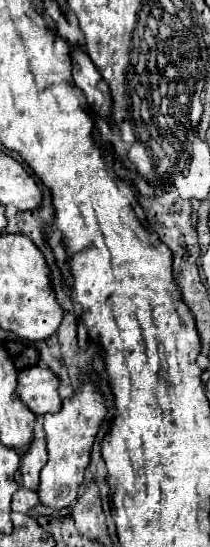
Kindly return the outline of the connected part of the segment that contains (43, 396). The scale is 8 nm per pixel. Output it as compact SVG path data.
M35 365L19 373L17 395L35 415L57 413L61 409L61 397L57 389L59 377L47 367Z

